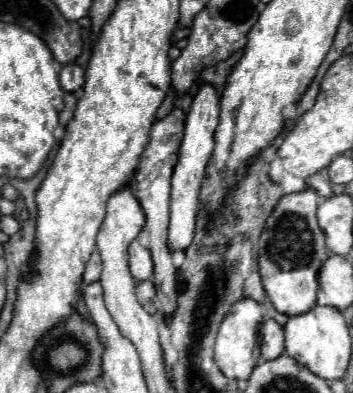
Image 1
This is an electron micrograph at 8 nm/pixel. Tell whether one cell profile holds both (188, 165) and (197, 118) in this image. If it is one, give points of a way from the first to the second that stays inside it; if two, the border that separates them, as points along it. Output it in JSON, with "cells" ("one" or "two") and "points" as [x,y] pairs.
{"cells":"one","points":[[195,142]]}

